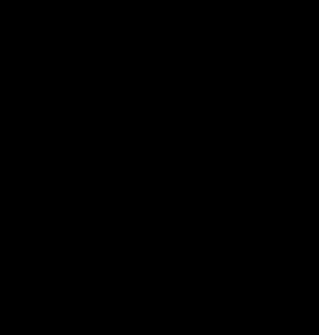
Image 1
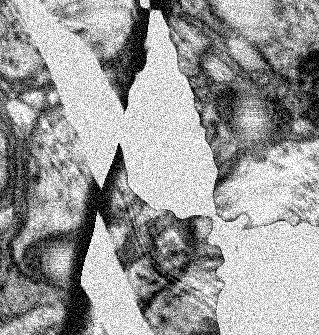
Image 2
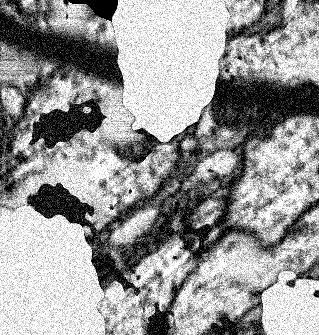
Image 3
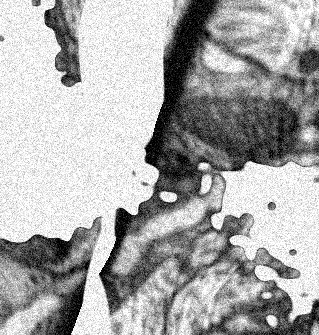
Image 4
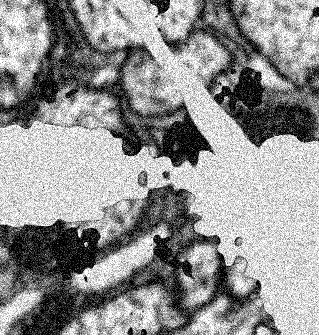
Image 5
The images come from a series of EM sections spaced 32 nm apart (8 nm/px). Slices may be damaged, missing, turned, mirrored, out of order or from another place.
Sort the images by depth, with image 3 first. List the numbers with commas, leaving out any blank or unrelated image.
3, 2, 4, 5

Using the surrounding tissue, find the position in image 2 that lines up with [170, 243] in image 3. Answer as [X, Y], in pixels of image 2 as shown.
[133, 266]

